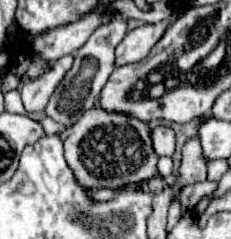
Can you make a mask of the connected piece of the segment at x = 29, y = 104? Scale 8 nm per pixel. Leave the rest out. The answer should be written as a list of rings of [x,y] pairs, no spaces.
[[[64,56],[56,64],[52,64],[52,68],[46,74],[42,74],[40,78],[28,80],[20,88],[20,96],[26,112],[42,112],[46,108],[50,94],[64,78],[64,74],[70,70],[70,66],[72,66],[72,56]]]

